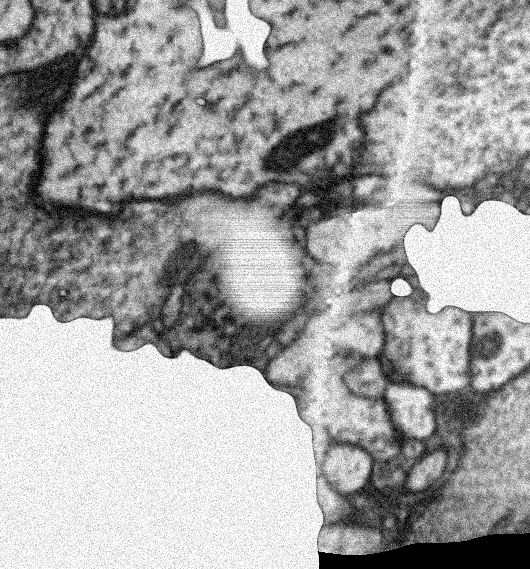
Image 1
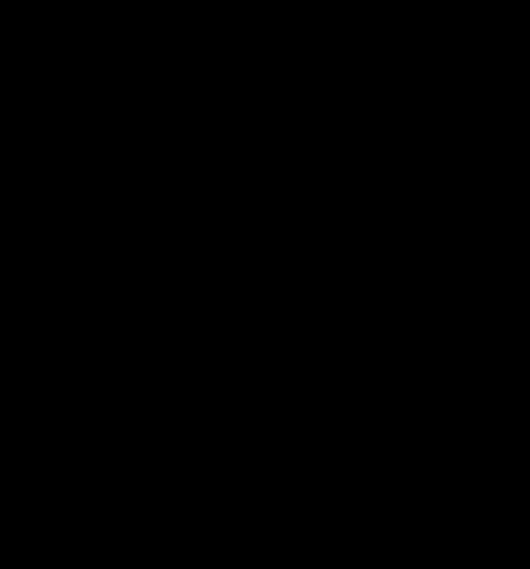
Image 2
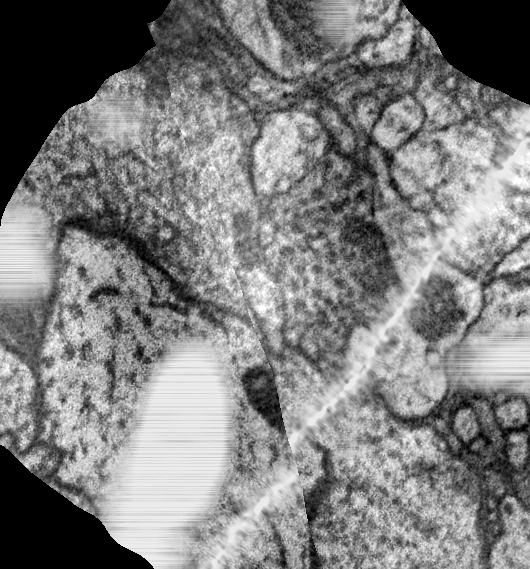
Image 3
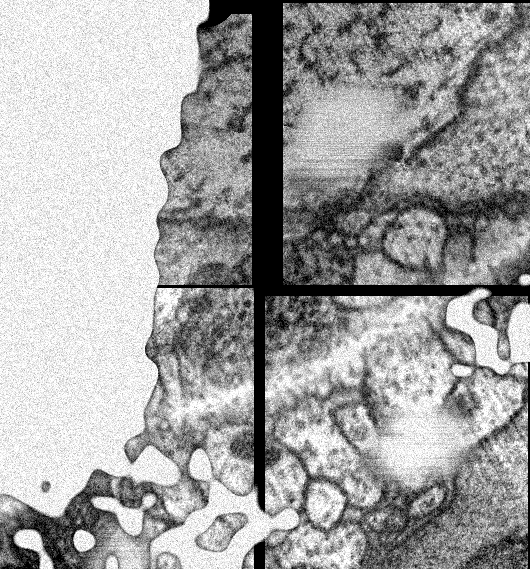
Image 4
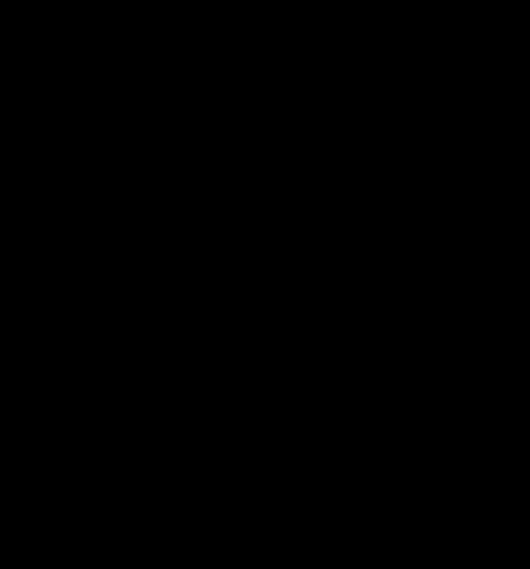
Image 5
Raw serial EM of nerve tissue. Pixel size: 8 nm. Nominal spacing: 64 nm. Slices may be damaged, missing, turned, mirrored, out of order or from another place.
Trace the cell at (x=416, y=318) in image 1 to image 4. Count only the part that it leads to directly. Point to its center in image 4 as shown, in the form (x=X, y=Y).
(x=406, y=384)

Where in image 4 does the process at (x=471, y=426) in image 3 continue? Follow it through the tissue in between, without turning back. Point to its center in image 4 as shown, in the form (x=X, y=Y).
(x=457, y=252)

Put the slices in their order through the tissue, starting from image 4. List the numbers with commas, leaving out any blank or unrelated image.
4, 1, 3

